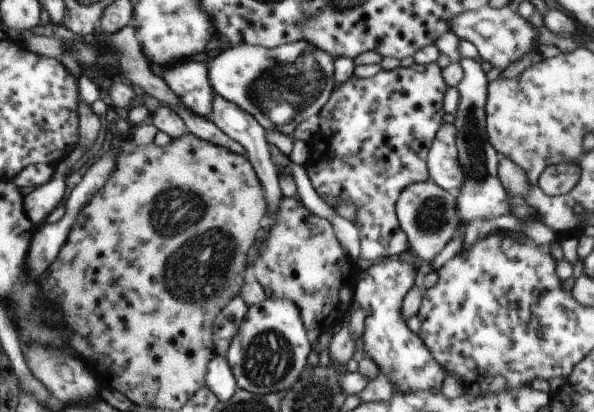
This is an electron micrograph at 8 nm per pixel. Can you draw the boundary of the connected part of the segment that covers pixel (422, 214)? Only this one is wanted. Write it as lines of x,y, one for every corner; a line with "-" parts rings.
429,178
425,182
406,187
398,196
395,211
400,227
408,237
412,253
424,261
433,261
456,236
456,231
460,227
460,219
456,215
456,193
438,187

